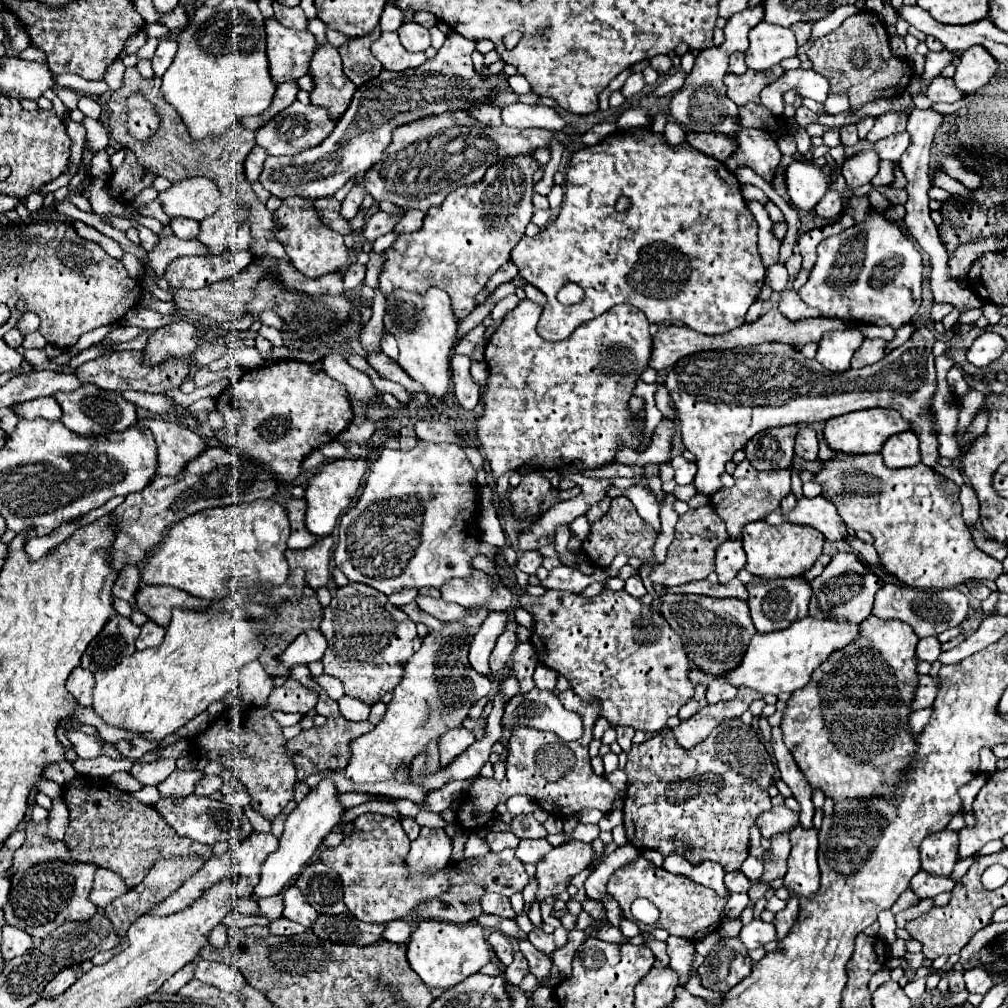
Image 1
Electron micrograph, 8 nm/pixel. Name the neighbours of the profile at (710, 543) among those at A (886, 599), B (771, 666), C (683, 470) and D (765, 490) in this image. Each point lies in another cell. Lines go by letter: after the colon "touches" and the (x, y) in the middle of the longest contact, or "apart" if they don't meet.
A: apart
B: apart
C: apart
D: touches (721, 519)

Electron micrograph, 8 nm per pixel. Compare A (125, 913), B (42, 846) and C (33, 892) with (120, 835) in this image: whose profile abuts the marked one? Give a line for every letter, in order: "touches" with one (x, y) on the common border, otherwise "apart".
A: touches (168, 858)
B: touches (68, 851)
C: touches (87, 862)

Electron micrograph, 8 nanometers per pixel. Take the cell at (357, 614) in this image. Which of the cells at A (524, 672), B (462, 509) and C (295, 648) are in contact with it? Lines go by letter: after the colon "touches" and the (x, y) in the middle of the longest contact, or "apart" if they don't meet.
A: apart
B: touches (369, 586)
C: touches (325, 639)

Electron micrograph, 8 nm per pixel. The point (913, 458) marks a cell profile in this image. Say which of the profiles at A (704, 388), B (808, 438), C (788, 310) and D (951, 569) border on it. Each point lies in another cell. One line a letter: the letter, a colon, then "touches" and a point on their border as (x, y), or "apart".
A: touches (919, 444)
B: apart
C: apart
D: touches (895, 468)

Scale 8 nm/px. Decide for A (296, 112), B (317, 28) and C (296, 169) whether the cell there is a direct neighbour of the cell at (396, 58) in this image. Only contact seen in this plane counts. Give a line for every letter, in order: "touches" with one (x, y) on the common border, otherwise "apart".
A: apart
B: apart
C: touches (404, 70)

